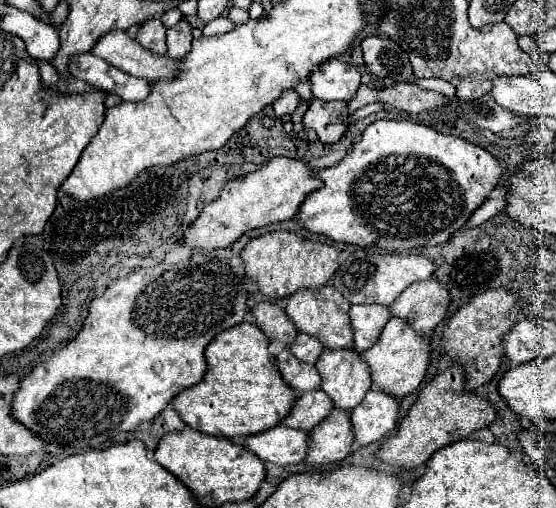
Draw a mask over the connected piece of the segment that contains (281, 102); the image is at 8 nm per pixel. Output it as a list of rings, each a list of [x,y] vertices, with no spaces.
[[[290,89],[290,91],[282,93],[282,97],[272,107],[274,107],[274,113],[282,119],[286,113],[294,113],[298,103],[300,103],[300,95],[294,89]]]

